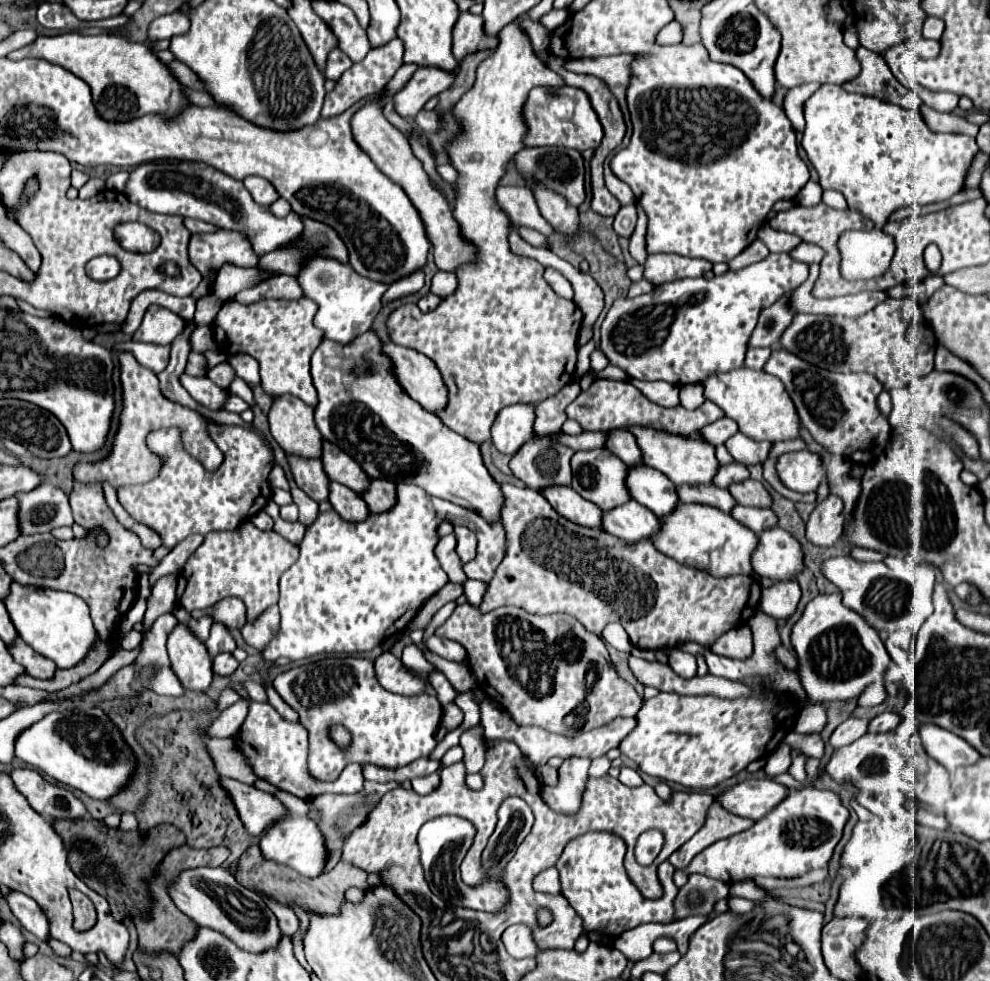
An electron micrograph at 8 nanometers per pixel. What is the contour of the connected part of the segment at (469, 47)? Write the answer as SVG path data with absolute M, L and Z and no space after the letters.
M461 13L452 31L452 53L460 61L484 49L495 49L497 36L489 37L483 29L481 15Z

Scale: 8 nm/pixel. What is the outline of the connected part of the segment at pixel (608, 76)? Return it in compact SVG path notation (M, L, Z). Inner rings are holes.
M615 55L615 57L597 57L597 59L571 59L567 63L569 71L585 73L585 75L599 75L613 95L619 99L619 103L625 107L625 91L629 87L631 77L631 65L637 59L637 55Z

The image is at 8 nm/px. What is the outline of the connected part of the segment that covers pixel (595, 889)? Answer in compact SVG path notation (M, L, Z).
M595 831L569 841L569 845L565 847L563 855L557 861L563 895L567 897L571 907L583 917L587 933L603 929L605 935L615 939L629 927L650 922L667 924L674 921L673 899L679 891L679 887L673 881L675 867L669 861L663 861L659 865L659 883L663 885L663 895L659 899L647 899L639 891L639 887L629 879L623 867L625 851L627 847L621 837L605 831Z

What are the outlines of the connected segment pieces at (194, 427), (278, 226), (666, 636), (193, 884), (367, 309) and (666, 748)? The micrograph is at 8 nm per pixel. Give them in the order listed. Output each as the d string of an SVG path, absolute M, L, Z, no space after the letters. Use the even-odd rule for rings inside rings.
M129 351L119 355L119 363L121 363L121 383L123 383L123 411L121 411L121 425L119 425L119 431L113 443L113 453L109 455L107 461L101 461L101 463L79 463L73 469L75 479L83 483L105 483L107 481L115 489L125 487L125 485L147 483L155 479L155 475L161 471L163 457L153 453L147 447L145 439L151 431L171 429L171 427L181 431L181 443L185 451L197 461L201 461L201 465L207 471L215 471L223 463L223 453L219 451L219 447L209 435L207 417L203 417L197 409L191 409L191 407L185 407L185 405L179 405L167 399L159 389L157 375L151 369L139 365L137 359Z
M155 161L155 163L141 163L137 169L131 171L125 191L129 201L137 203L139 207L153 211L153 213L171 213L183 215L191 219L201 219L213 223L221 229L243 231L249 235L251 245L257 255L265 255L301 235L301 219L295 211L287 217L279 219L267 211L267 207L257 205L249 191L245 189L243 181L231 179L229 175L217 171L205 163L189 163L189 161Z
M501 485L501 489L505 495L501 517L507 533L507 553L479 607L483 613L501 605L515 605L539 615L569 613L595 635L601 635L607 623L617 621L623 623L633 647L659 651L679 647L687 641L713 645L725 631L749 621L759 607L761 585L753 577L735 575L729 579L713 579L705 571L679 565L675 559L657 551L651 541L629 545L607 531L589 531L565 521L539 491L515 485Z
M199 867L199 869L183 871L179 881L171 887L169 895L171 895L173 903L187 917L191 917L199 927L209 927L209 929L225 935L239 949L249 951L249 953L269 951L271 947L275 949L281 935L285 935L293 941L293 937L299 929L299 917L293 913L291 907L285 907L267 897L259 897L257 893L241 887L235 881L235 877L221 867L215 867L215 869ZM277 919L279 919L279 925L277 925Z
M311 259L305 265L305 271L297 275L301 279L301 287L305 287L305 297L319 303L319 311L315 315L315 327L319 327L327 339L337 343L351 343L357 335L365 333L371 323L369 313L379 313L381 297L389 285L377 283L371 279L363 279L353 271L353 267L343 263L333 263L333 259Z
M659 693L657 697L645 699L639 713L635 715L635 729L621 741L619 751L627 755L631 761L639 765L639 769L647 775L661 777L667 781L675 781L689 789L711 789L719 785L721 781L737 775L741 769L745 769L751 761L765 757L771 753L791 731L795 721L797 705L785 703L783 699L779 703L773 703L769 699L761 697L749 697L749 699L717 699L717 697L689 697L689 695L677 695L677 693Z

